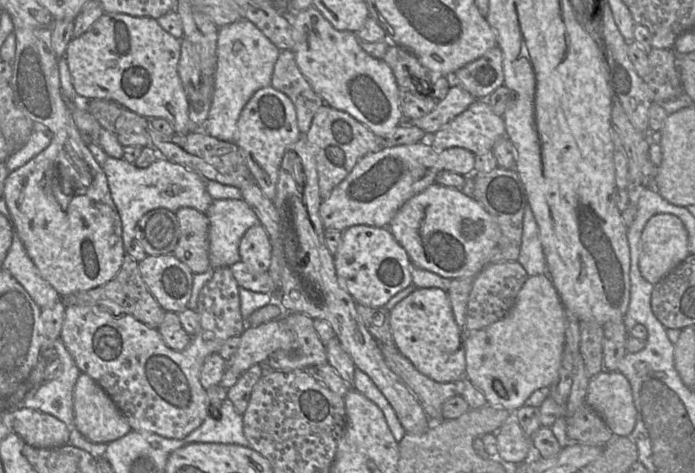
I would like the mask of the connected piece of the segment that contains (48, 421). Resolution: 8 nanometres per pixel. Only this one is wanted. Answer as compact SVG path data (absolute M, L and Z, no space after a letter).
M24 406L12 409L13 432L35 448L56 448L69 443L71 430L56 417Z

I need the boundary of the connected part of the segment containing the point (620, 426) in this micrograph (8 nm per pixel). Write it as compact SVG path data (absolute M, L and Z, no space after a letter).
M602 370L590 379L585 403L597 412L614 436L627 437L636 424L632 388L619 371Z

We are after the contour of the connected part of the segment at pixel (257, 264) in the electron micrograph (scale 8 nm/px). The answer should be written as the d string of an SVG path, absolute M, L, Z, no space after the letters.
M261 224L250 227L240 241L241 262L259 273L268 271L271 264L271 251L269 236Z

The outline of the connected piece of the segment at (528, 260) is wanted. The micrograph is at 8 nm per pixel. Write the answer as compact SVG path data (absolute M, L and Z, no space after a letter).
M527 204L523 218L523 233L517 262L529 276L547 274L547 263L540 232L531 207Z

